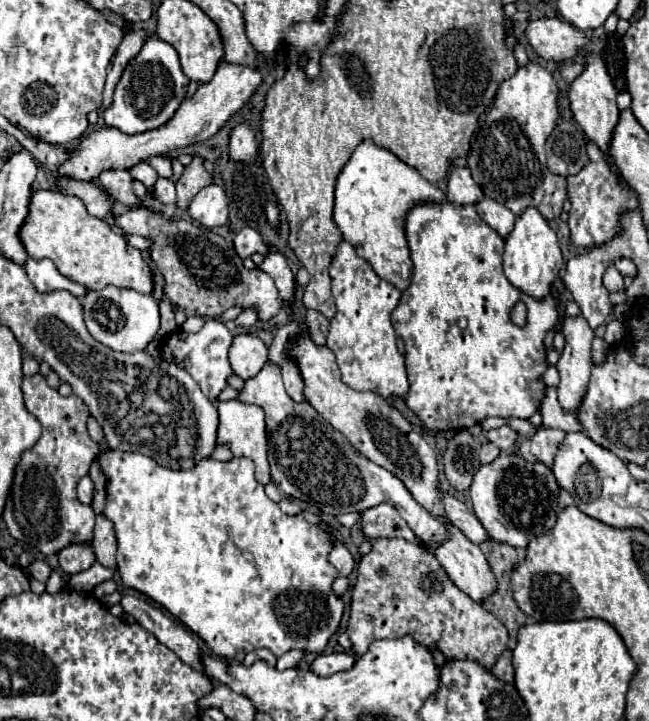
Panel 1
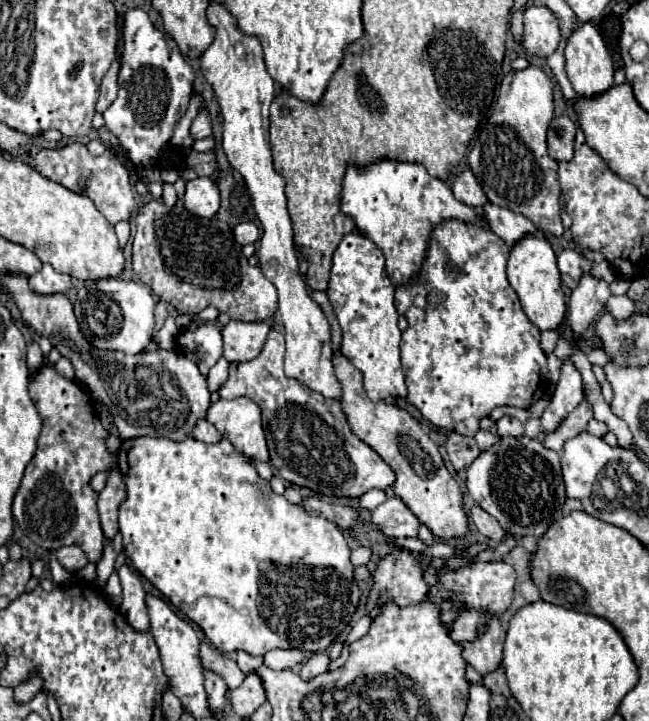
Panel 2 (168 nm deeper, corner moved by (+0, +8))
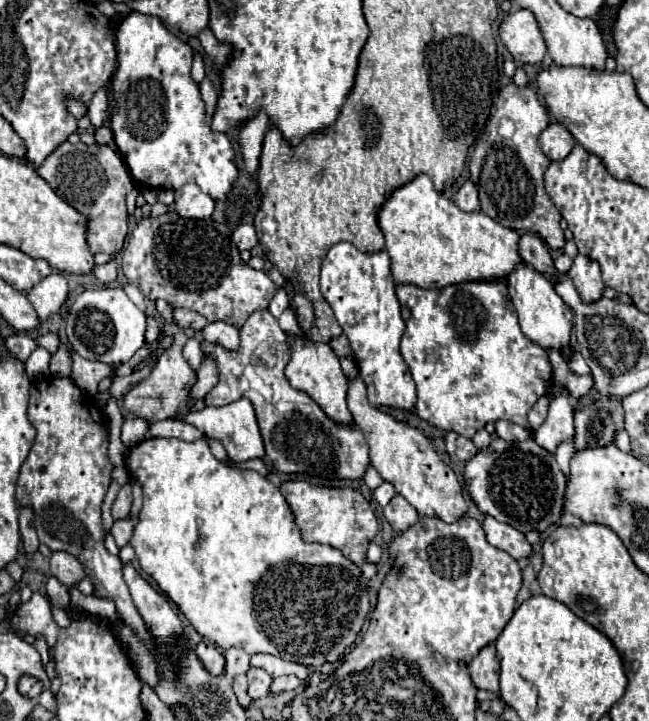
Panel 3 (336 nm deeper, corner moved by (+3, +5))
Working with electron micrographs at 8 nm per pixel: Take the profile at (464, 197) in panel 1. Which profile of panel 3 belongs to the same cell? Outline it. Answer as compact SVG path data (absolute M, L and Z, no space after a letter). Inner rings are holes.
M468 180L454 196L454 204L464 210L464 212L476 212L480 210L480 202L478 202L478 190L476 186Z

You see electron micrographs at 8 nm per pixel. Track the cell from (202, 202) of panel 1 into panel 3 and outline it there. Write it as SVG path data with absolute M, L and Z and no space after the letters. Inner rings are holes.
M184 184L182 188L178 188L176 192L176 212L182 218L210 218L214 212L214 200L202 192L196 184Z

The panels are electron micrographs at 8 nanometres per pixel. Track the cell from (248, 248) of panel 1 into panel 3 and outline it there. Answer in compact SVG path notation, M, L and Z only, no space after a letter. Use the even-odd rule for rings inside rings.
M242 224L234 230L232 234L232 242L238 246L238 250L252 250L258 244L258 236L252 224Z

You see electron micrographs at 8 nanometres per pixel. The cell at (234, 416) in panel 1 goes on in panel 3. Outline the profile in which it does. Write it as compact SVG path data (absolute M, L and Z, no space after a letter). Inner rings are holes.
M240 398L232 404L218 406L218 408L210 406L210 408L204 408L200 412L188 412L186 416L176 416L176 420L192 424L198 430L202 430L206 436L220 440L222 446L226 448L230 460L234 460L234 462L246 462L246 460L264 456L264 444L262 444L256 416L254 416L254 408L252 408L252 402L248 402L246 398Z

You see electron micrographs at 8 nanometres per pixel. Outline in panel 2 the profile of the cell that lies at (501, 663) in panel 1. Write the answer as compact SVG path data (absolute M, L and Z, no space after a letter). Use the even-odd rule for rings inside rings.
M497 667L495 671L487 673L483 677L483 685L487 689L491 689L493 693L501 693L501 695L509 695L509 685L507 685L507 677L505 677L505 669Z

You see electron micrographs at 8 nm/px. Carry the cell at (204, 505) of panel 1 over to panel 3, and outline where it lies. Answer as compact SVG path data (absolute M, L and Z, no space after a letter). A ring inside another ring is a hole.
M178 438L144 440L130 450L126 464L128 464L130 476L136 476L144 490L144 506L140 510L140 522L136 524L134 536L130 540L130 544L136 550L140 568L158 582L160 590L174 600L174 604L184 612L184 616L190 620L190 624L196 628L196 632L204 640L214 642L222 650L238 646L238 648L246 650L248 654L258 654L258 652L274 654L274 656L280 656L282 660L304 664L306 668L310 668L310 666L316 668L316 666L322 666L324 662L336 662L346 654L346 650L354 644L354 640L364 624L364 618L370 610L370 592L368 592L368 586L362 584L362 572L356 564L352 564L348 558L344 558L340 550L336 550L332 546L304 542L300 538L300 530L294 524L294 516L292 516L284 496L272 482L268 482L264 476L260 476L254 470L234 470L234 468L222 464L220 460L214 458L214 454L210 452L208 442L204 438L194 440L194 442L184 442Z

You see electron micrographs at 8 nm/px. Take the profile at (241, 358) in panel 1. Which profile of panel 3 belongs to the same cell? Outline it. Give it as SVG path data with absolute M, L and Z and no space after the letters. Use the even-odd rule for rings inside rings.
M210 322L204 330L202 330L202 336L204 340L208 342L214 342L214 344L220 344L222 348L226 350L236 350L240 346L240 334L238 334L238 328L234 328L232 324L226 324L226 322Z

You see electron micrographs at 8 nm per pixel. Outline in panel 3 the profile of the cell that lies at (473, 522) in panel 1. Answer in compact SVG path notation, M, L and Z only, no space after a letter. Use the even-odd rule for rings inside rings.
M492 516L484 518L484 530L486 530L486 538L492 546L512 554L516 560L518 558L530 558L532 556L532 544L528 544L526 536L522 532L518 532L516 528L494 520Z

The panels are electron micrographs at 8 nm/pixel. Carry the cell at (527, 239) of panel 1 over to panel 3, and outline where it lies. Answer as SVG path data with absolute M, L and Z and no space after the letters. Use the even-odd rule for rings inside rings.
M520 264L510 276L508 276L508 294L512 298L512 304L516 308L522 334L542 346L544 350L562 350L570 344L572 334L572 310L564 304L564 300L556 294L554 286L546 276L536 272L528 264Z

